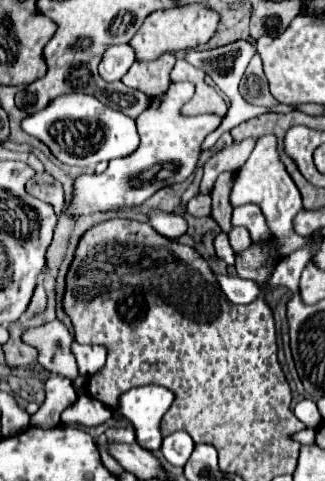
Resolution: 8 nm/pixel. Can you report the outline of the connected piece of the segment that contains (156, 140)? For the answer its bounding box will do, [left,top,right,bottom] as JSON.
[69,82,221,215]

